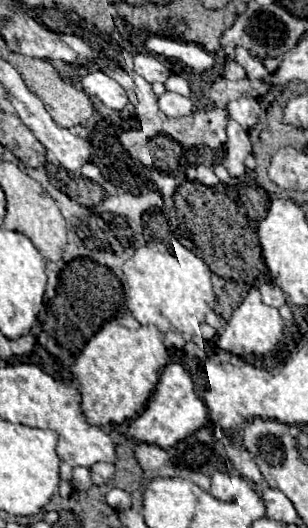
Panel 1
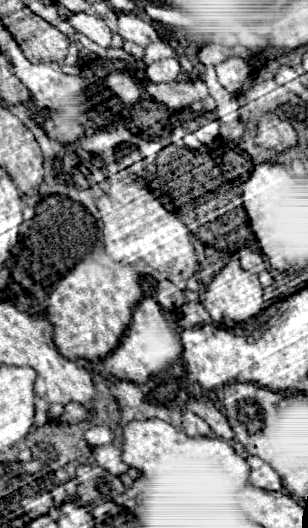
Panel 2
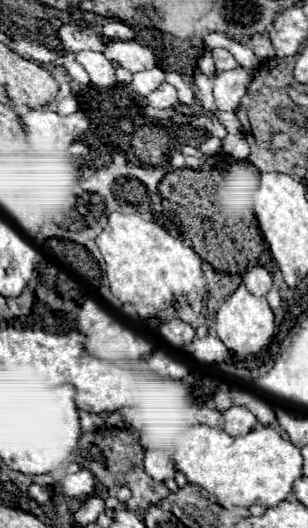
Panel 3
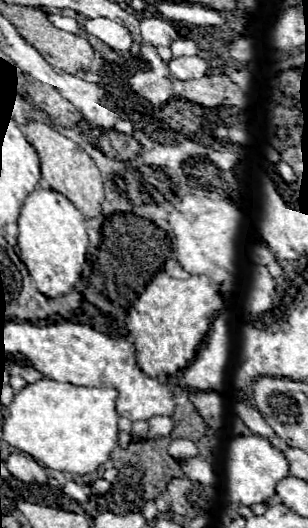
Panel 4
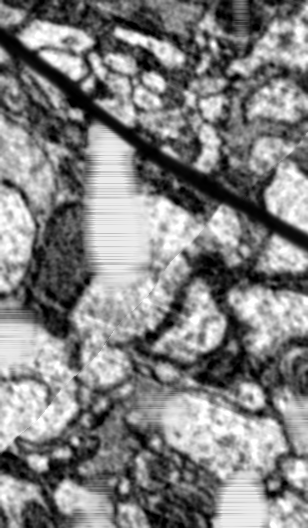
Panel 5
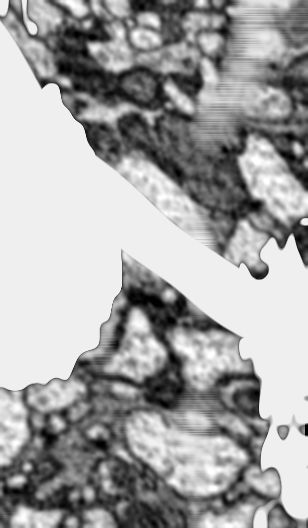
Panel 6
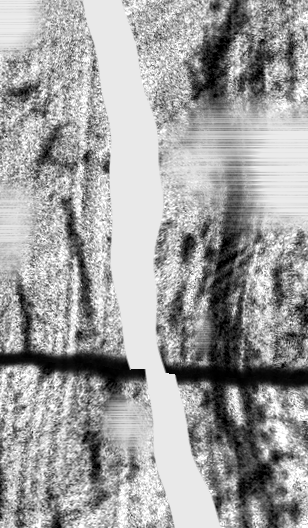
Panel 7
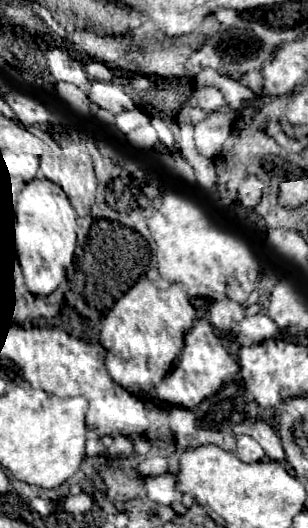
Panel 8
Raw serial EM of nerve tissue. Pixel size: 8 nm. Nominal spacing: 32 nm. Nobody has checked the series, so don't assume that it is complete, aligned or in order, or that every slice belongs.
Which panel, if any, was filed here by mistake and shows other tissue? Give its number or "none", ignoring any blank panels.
7

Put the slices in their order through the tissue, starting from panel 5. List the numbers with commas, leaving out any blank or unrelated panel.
5, 6, 1, 4, 2, 8, 3

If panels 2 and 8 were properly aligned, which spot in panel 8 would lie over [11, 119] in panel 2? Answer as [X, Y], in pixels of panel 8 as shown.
[28, 138]

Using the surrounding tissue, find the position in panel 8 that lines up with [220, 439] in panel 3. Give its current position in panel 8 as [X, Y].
[231, 463]

